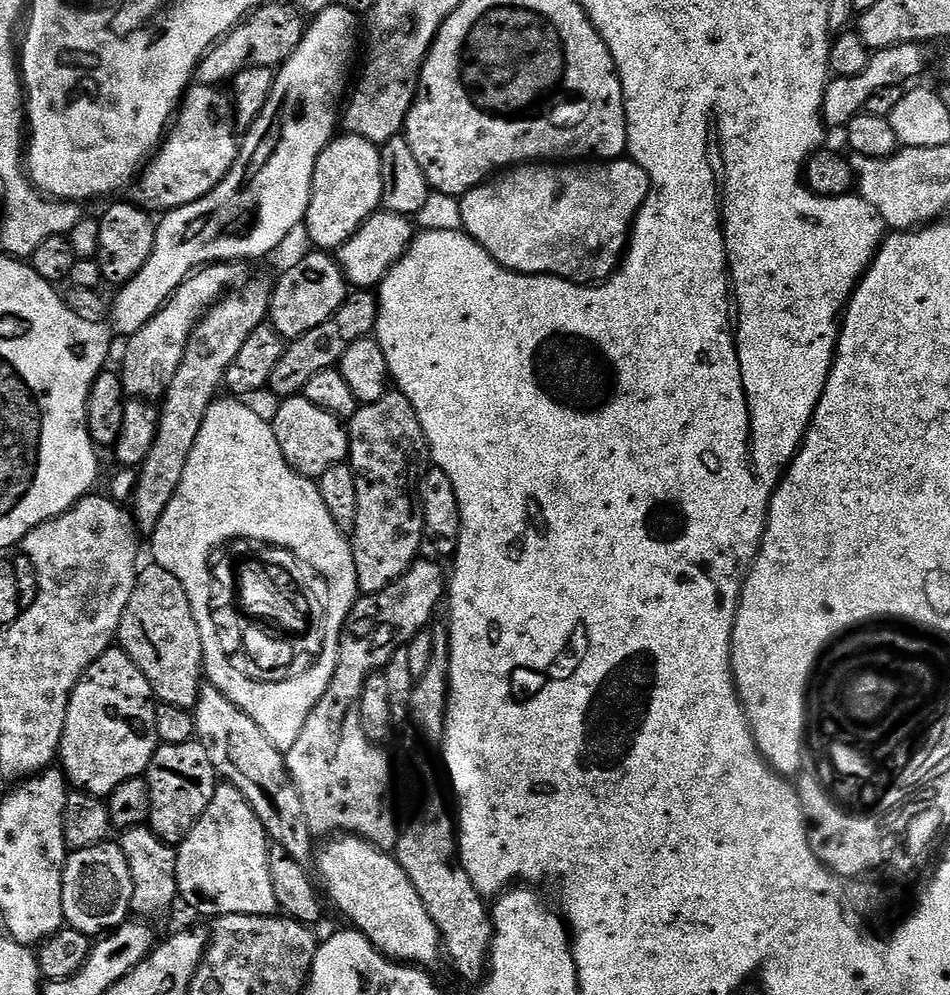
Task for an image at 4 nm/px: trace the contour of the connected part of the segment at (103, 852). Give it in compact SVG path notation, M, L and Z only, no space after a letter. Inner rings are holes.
M105 842L90 846L86 850L72 850L64 862L62 878L62 910L67 927L86 934L89 938L100 938L111 933L129 919L134 898L134 882L130 878L130 866L126 854L122 854L119 843Z

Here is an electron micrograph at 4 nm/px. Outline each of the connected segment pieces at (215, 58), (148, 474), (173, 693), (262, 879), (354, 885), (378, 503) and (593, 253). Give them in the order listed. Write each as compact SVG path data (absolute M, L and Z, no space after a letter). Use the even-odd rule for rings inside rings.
M266 2L261 8L253 8L227 36L216 41L207 53L200 57L200 63L196 65L194 73L195 79L201 84L213 86L223 85L223 80L231 81L239 72L246 68L270 68L277 69L284 61L288 60L290 54L296 49L296 44L302 42L304 29L306 27L306 17L295 3L272 4Z
M267 283L248 284L237 292L229 291L219 297L192 328L186 350L182 354L182 362L158 408L160 421L154 446L150 446L150 454L146 454L138 469L136 488L130 497L130 516L137 533L151 534L158 526L162 514L166 514L166 506L170 506L178 490L178 482L182 482L186 458L190 458L198 430L202 430L202 418L206 418L206 410L210 410L212 401L217 399L219 392L216 391L221 391L230 362L234 360L238 350L242 350L246 338L250 338L250 334L254 334L254 330L258 330L258 326L268 320L269 295Z
M154 562L141 567L136 573L134 590L118 633L119 647L142 670L146 682L150 682L152 695L160 704L195 709L204 675L204 643L198 634L198 622L190 610L190 598L182 590L182 582L162 570Z
M217 783L210 806L176 848L178 896L207 918L242 914L275 917L278 905L270 882L268 831L233 784Z
M351 834L337 835L328 842L321 852L319 849L314 865L316 864L325 886L328 887L329 898L336 903L337 910L352 922L351 927L363 934L378 951L397 962L409 966L428 966L424 964L434 963L436 952L438 956L442 948L440 931L438 926L434 926L434 918L430 918L418 890L414 890L414 882L410 882L406 870L402 870L395 855L375 848L369 840Z
M398 390L385 392L378 402L360 404L346 427L348 460L358 486L358 522L354 522L350 543L356 563L356 585L361 593L367 594L396 583L417 563L420 543L426 540L424 515L420 509L420 477L426 471L430 453L418 414L414 414L414 406L410 406L408 399Z
M630 158L606 160L603 162L529 162L501 171L495 178L471 188L465 196L459 197L463 231L472 236L503 268L512 272L523 272L526 276L561 276L573 284L587 285L589 282L603 282L616 271L625 251L632 222L638 210L646 202L650 185L646 170Z

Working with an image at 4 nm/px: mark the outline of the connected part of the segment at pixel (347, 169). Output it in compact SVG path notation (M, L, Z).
M340 134L324 147L314 166L312 197L302 228L308 231L317 249L335 250L343 246L381 204L379 147L361 136Z

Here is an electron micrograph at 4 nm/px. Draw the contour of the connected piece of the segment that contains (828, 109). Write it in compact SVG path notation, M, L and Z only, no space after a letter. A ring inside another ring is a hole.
M927 43L899 44L890 46L884 50L872 52L868 58L866 70L862 74L854 74L853 77L837 76L827 81L824 89L824 111L822 119L829 129L843 129L848 123L864 111L870 94L877 90L886 90L886 86L904 86L915 76L920 76L928 68L932 60L932 52Z

